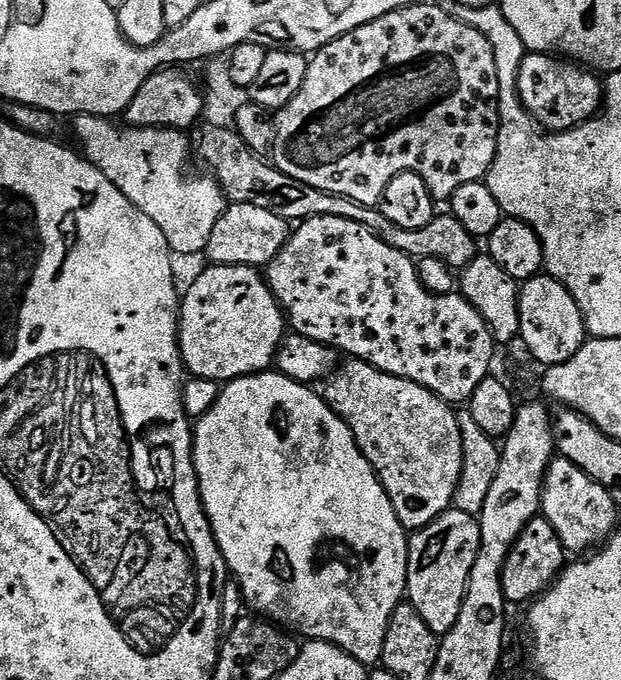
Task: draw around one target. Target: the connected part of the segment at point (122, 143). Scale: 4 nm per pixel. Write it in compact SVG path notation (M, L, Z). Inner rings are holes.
M82 114L75 117L72 124L82 144L80 148L85 159L102 170L102 174L105 174L122 194L126 194L126 198L129 198L136 208L142 210L162 230L168 248L175 255L192 256L198 253L201 255L207 251L211 231L225 212L228 199L215 177L187 178L184 175L188 164L188 154L192 152L192 142L187 133L181 129L133 128L131 126L124 126L124 129L119 130L113 125L115 124L113 121L105 117Z

